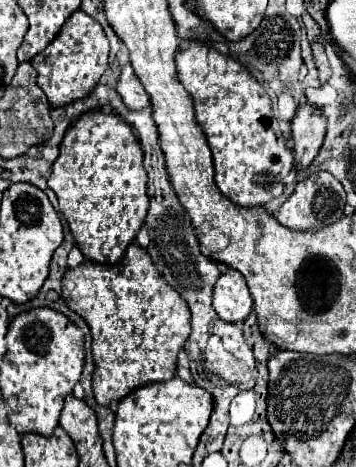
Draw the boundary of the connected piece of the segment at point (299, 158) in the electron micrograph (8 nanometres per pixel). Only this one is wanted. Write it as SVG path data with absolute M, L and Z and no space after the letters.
M308 102L302 104L292 120L292 140L294 140L294 166L298 170L306 170L314 156L318 154L322 140L326 134L326 120L324 116L310 106Z

